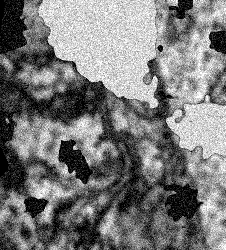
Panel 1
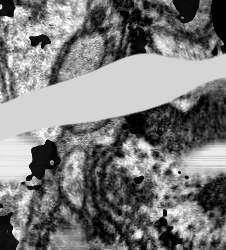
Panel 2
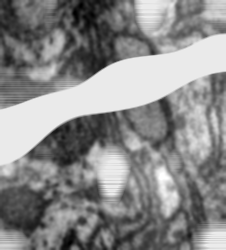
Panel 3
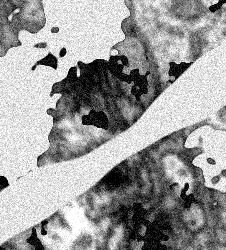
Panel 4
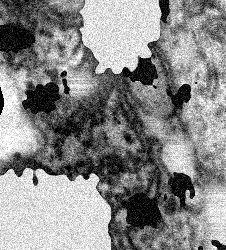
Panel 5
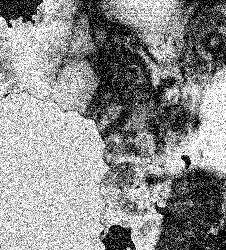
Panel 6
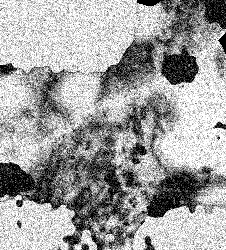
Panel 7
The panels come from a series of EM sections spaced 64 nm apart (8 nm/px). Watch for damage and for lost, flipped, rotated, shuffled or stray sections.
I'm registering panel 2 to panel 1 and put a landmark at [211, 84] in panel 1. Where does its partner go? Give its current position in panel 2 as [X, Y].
[6, 60]

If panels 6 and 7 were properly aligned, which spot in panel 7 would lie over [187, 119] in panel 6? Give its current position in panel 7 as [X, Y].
[172, 116]

